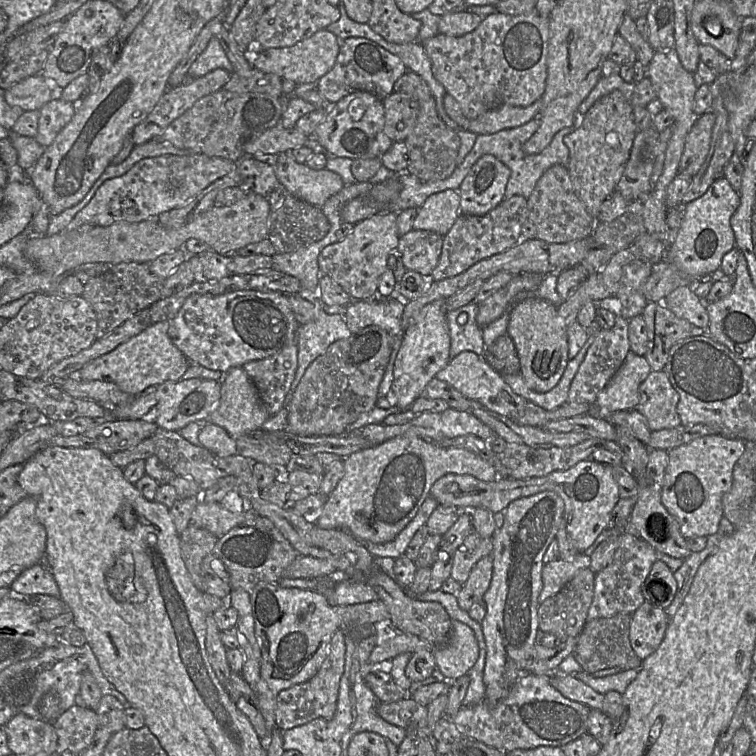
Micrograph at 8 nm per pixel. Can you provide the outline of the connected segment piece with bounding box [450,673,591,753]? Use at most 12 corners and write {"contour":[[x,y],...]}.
{"contour":[[523,673],[497,705],[450,719],[505,753],[564,746],[588,733],[591,708],[548,675]]}

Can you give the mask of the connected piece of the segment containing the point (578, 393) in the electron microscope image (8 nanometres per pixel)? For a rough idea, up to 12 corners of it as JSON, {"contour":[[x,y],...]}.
{"contour":[[616,315],[588,348],[567,403],[595,407],[629,350],[628,321]]}

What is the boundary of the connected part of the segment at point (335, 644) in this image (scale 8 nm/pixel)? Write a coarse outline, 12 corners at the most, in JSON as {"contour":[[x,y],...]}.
{"contour":[[333,634],[311,679],[279,692],[284,731],[334,717],[345,636]]}

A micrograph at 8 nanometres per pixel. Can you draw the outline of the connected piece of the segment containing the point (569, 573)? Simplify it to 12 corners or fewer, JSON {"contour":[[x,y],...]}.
{"contour":[[579,553],[572,560],[543,565],[539,604],[557,594],[584,568],[590,557]]}

